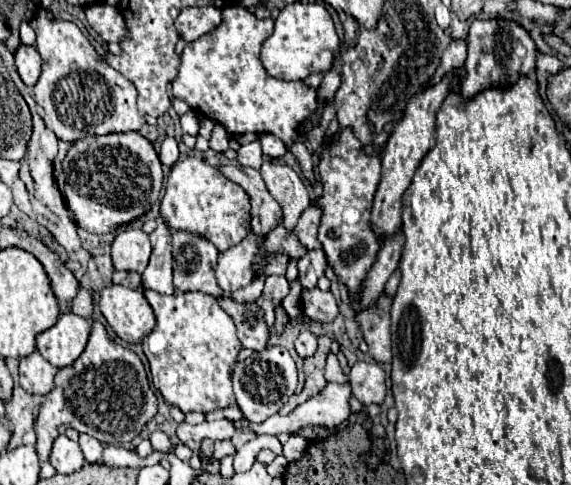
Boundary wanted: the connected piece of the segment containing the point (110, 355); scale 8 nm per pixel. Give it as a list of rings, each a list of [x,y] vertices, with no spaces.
[[[94,321],[84,353],[70,367],[64,367],[56,373],[54,389],[40,405],[36,419],[36,453],[40,461],[48,461],[54,439],[68,427],[76,429],[78,433],[86,433],[106,445],[130,443],[156,415],[156,409],[158,401],[148,385],[148,377],[138,355],[114,343],[104,325]]]

